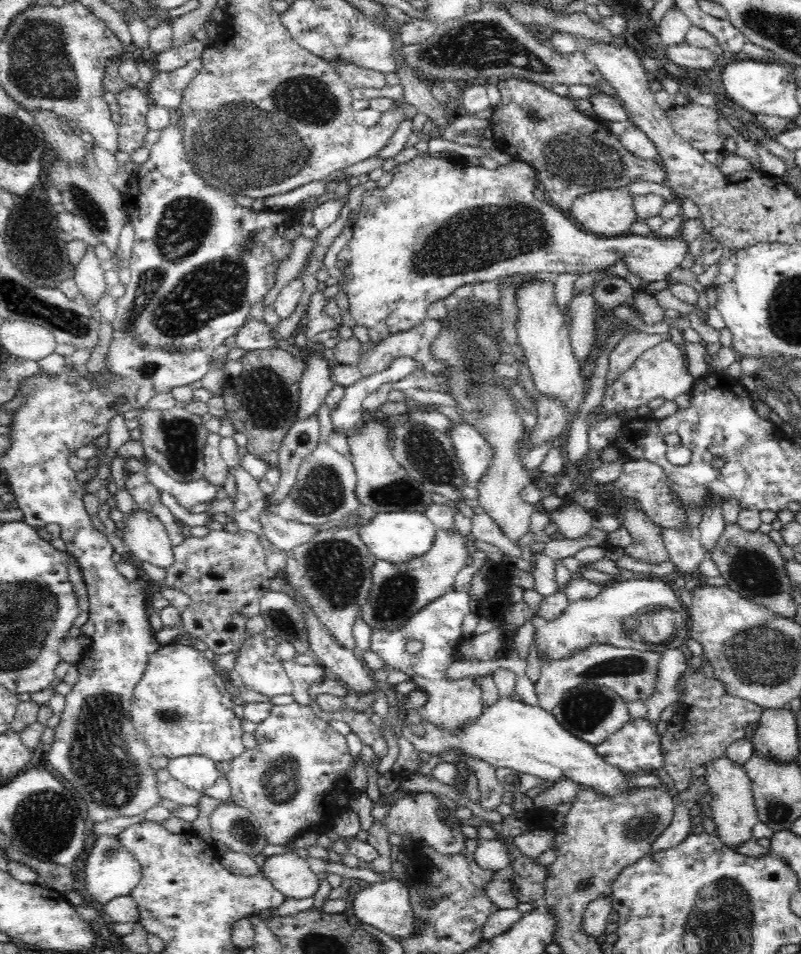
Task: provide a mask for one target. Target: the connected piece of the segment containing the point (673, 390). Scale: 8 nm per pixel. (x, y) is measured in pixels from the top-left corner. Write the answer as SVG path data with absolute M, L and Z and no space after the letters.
M668 338L645 350L614 384L606 387L601 403L606 411L618 416L624 411L634 410L634 407L645 406L654 399L674 401L680 394L690 394L695 382L696 379L688 372L684 348Z

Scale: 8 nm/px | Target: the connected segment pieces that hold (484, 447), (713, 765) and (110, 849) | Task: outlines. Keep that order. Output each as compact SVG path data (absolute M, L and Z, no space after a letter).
M454 423L447 434L453 442L466 484L472 488L477 487L483 472L486 472L491 463L493 446L468 423Z
M727 754L710 761L705 767L707 790L713 796L710 806L711 818L716 826L715 833L724 845L731 849L739 847L742 843L754 838L752 827L758 822L751 782L746 775L746 769L744 765L734 763Z
M100 834L86 859L86 890L94 902L104 906L117 896L128 896L142 878L142 868L135 856L128 852L119 837Z

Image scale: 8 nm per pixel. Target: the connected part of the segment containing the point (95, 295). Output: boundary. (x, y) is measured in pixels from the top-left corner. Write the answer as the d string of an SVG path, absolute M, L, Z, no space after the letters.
M89 246L86 255L75 266L73 279L79 286L79 291L83 294L85 303L96 310L98 300L107 291L107 283L104 281L104 271L100 267L100 260L94 254L94 248Z

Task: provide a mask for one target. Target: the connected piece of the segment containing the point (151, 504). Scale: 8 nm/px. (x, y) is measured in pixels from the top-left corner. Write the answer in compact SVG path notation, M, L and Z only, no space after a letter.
M138 468L134 469L132 473L126 472L125 488L129 490L138 508L154 513L154 516L162 521L173 546L179 545L186 538L182 534L182 527L176 524L176 518L172 515L170 509L162 503L161 490L154 487L148 477L138 471Z

